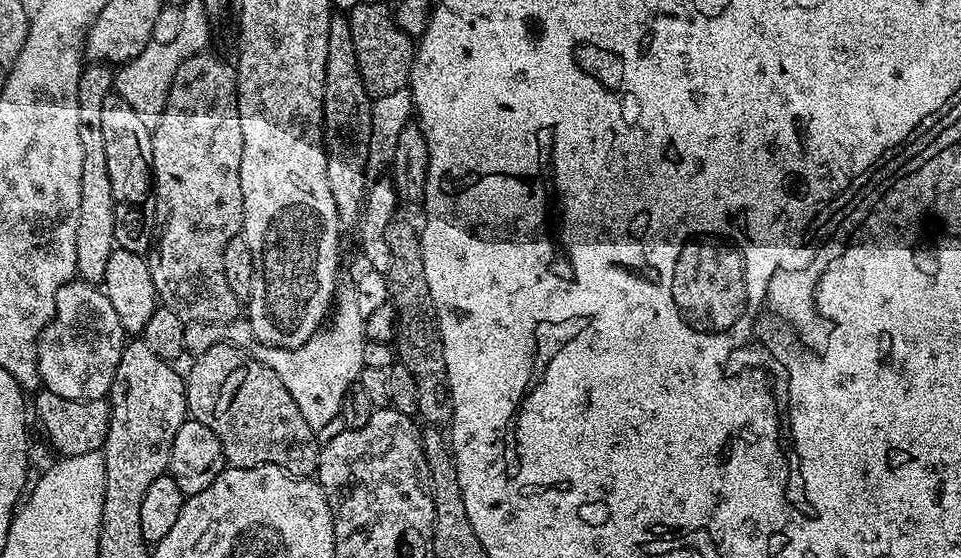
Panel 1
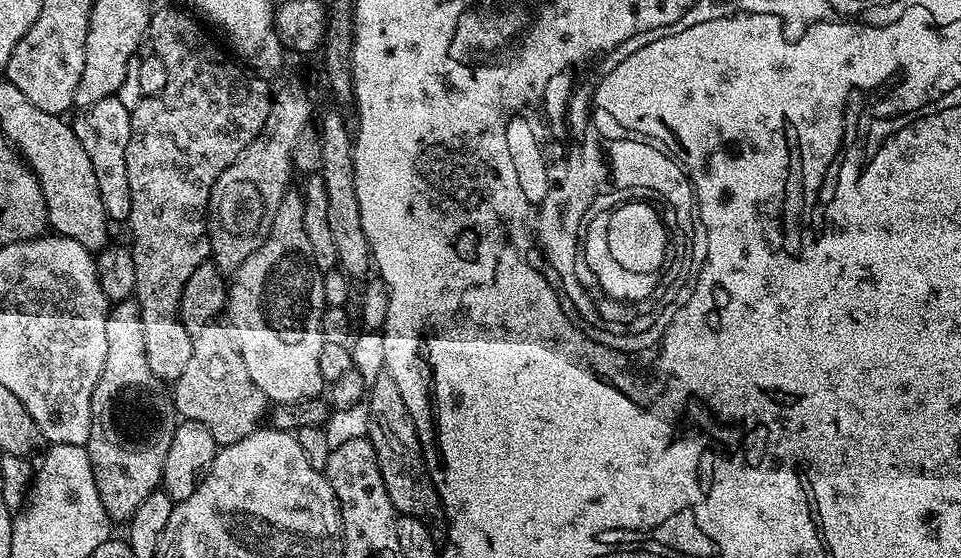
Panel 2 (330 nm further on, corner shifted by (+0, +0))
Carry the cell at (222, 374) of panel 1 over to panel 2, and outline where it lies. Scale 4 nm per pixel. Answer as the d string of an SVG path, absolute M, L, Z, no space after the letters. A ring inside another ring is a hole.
M220 322L211 324L206 326L206 330L202 330L202 334L192 337L190 363L186 365L186 370L182 370L182 378L174 381L170 392L177 413L183 419L202 422L202 426L206 426L206 430L214 434L216 443L220 446L242 442L242 438L246 438L265 423L270 412L268 396L262 394L258 386L254 386L254 378L250 378L250 370L246 370L246 362L242 362L240 349L236 347L229 329L225 325L224 329L222 325Z

